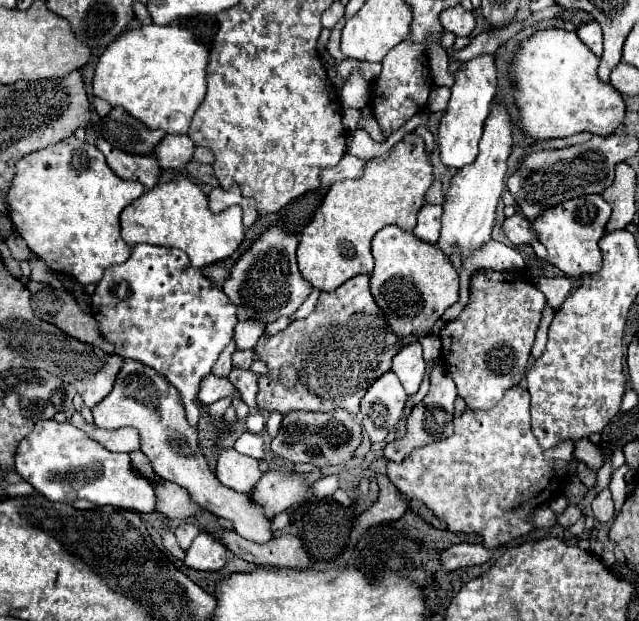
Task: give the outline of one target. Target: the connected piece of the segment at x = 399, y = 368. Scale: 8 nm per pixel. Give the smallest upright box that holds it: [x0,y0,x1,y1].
[393,343,425,395]

